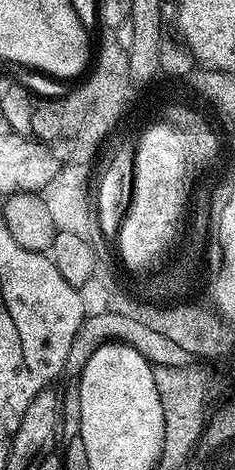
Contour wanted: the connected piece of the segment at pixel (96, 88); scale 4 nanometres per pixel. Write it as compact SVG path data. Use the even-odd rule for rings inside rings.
M112 31L103 35L105 37L102 37L99 45L104 48L104 57L95 54L94 64L87 76L79 82L81 85L77 89L69 88L64 97L56 99L55 104L45 103L37 111L35 136L43 144L49 147L57 147L56 145L60 144L69 147L74 137L81 137L90 142L100 137L108 126L121 124L120 116L129 108L124 101L124 93L134 93L134 78L130 71L130 63L124 65L124 57L128 54L125 42L120 42L116 38L117 34Z

